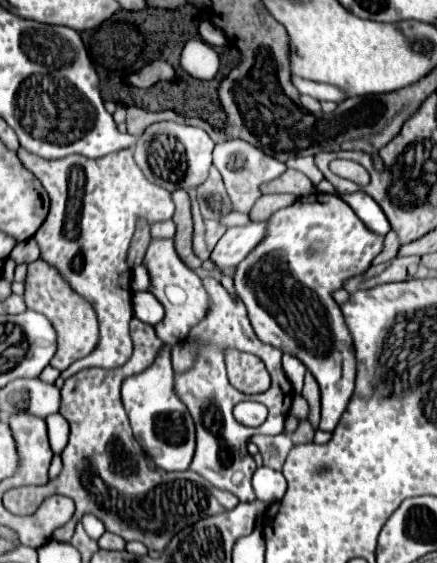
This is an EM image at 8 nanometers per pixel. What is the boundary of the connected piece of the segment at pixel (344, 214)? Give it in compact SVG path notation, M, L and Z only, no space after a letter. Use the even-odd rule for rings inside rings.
M308 194L298 198L292 206L274 212L268 224L248 222L246 226L228 228L210 256L218 266L238 264L234 286L246 306L256 336L264 344L296 356L320 384L320 430L326 432L338 426L354 394L356 380L352 338L332 292L342 288L346 278L366 272L382 250L384 236L370 232L342 198L334 194ZM252 248L256 250L252 252ZM248 252L252 254L248 256ZM244 256L248 258L244 260ZM272 308L292 308L292 316L276 316L276 322L269 313Z

